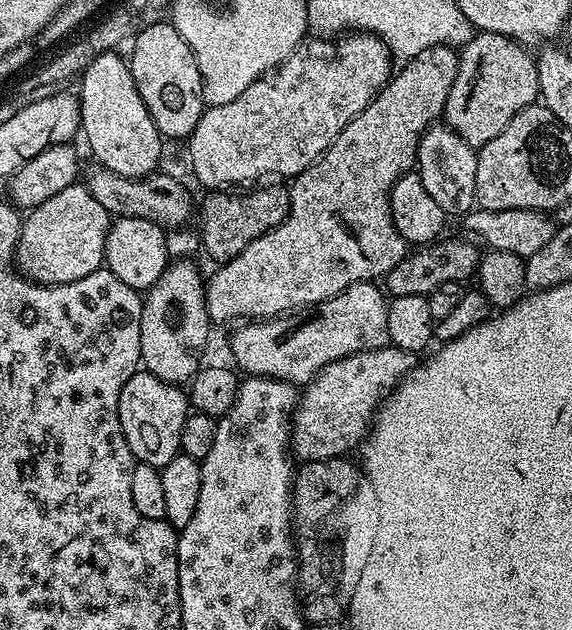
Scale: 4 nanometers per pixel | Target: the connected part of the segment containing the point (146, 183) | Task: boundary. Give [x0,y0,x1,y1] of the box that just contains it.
[87,168,195,228]

